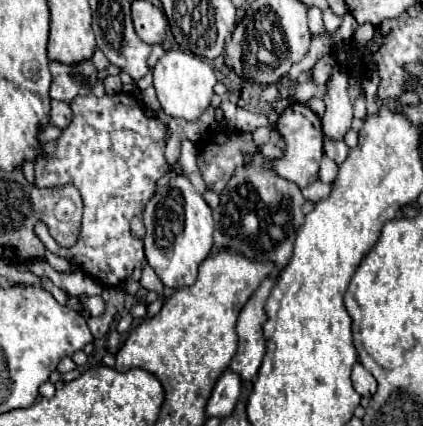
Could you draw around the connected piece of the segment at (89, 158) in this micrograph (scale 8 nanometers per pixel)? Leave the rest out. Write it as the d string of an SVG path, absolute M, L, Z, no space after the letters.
M105 93L103 97L79 95L71 101L69 107L73 111L71 123L61 131L59 139L43 145L43 155L35 161L35 185L59 187L65 183L73 183L79 189L83 197L79 239L73 243L73 247L61 247L49 235L47 225L43 221L35 225L35 233L51 253L65 257L71 263L77 263L87 275L91 275L101 285L117 287L123 285L123 281L131 277L135 269L143 269L143 265L147 263L143 253L143 241L131 233L131 219L141 217L145 203L155 193L157 181L171 169L163 155L167 145L167 125L157 115L145 111L139 99L131 93L115 93L115 95Z

